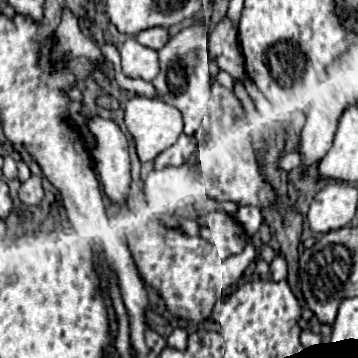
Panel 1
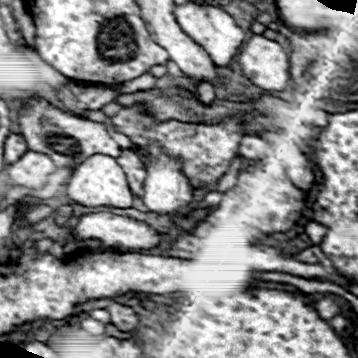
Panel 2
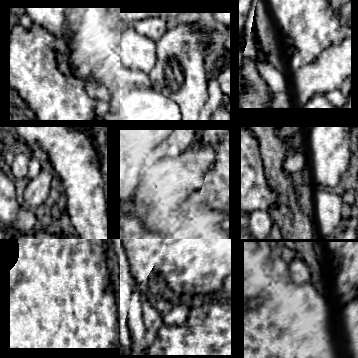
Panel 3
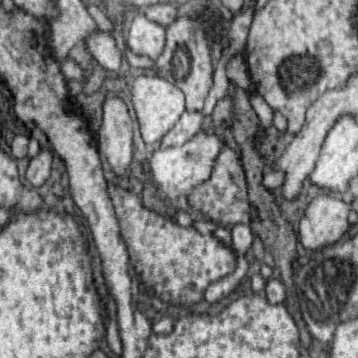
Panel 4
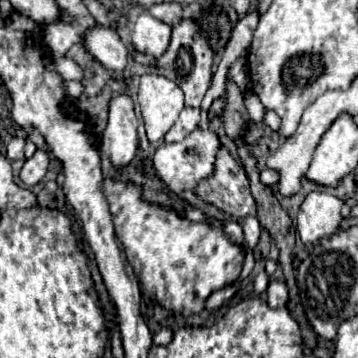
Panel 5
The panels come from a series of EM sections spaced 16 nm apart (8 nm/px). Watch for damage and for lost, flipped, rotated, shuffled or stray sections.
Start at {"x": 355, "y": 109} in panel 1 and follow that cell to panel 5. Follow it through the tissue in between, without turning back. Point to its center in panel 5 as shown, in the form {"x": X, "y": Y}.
{"x": 338, "y": 155}

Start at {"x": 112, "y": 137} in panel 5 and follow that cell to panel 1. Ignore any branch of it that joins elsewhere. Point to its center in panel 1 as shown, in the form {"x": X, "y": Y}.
{"x": 111, "y": 159}

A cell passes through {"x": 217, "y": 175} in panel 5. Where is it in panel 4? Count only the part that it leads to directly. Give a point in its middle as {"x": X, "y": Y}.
{"x": 224, "y": 198}

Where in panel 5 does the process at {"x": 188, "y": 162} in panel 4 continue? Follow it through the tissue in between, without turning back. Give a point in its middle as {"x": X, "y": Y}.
{"x": 181, "y": 164}

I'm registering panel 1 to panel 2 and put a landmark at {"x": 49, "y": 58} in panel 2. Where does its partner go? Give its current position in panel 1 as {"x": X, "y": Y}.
{"x": 249, "y": 1}

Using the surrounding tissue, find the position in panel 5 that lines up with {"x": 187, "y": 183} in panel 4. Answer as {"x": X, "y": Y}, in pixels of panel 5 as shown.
{"x": 190, "y": 177}

